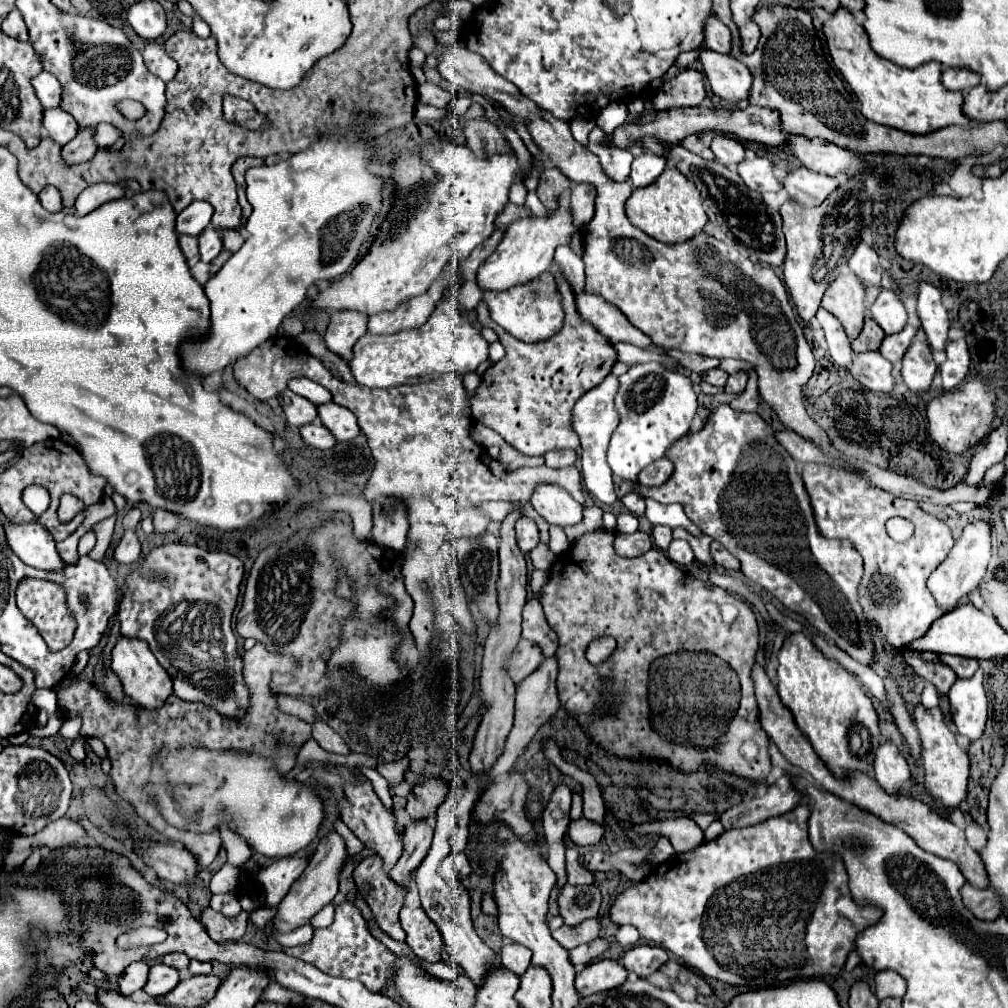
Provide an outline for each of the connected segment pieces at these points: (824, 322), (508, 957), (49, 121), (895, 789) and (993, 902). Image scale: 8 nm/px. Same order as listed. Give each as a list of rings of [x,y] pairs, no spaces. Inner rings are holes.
[[[819,307],[819,311],[817,311],[817,319],[819,319],[819,323],[825,331],[829,353],[831,353],[833,361],[839,363],[841,367],[847,367],[851,363],[853,351],[851,351],[851,345],[849,345],[849,339],[845,335],[845,331],[843,331],[843,325],[823,307]]]
[[[507,943],[501,949],[501,963],[517,975],[523,975],[531,963],[531,953],[523,945]]]
[[[59,107],[43,111],[43,129],[59,145],[69,143],[77,135],[75,119],[69,113],[65,113],[63,109],[59,109]]]
[[[887,741],[875,753],[875,777],[887,793],[905,795],[905,783],[911,781],[911,771],[899,749]]]
[[[967,883],[965,887],[961,888],[961,896],[963,897],[965,905],[979,919],[997,919],[999,913],[1003,913],[1001,897],[995,893],[993,887],[987,887],[987,893],[981,893],[981,891],[973,889]]]

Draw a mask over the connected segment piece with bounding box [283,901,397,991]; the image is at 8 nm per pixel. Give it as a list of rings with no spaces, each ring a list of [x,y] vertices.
[[[351,903],[337,905],[335,921],[333,925],[325,929],[315,929],[313,939],[299,947],[283,947],[283,951],[291,957],[299,957],[303,961],[309,961],[323,973],[343,977],[343,979],[357,979],[361,981],[369,991],[381,991],[387,987],[387,983],[393,981],[395,975],[395,961],[397,957],[381,943],[377,941],[369,929],[365,919],[361,917],[359,909]]]

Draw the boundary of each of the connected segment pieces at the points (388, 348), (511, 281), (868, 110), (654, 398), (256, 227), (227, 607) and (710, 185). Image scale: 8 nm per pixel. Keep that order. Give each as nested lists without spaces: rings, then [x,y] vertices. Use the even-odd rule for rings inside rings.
[[[441,303],[425,325],[413,331],[395,335],[363,335],[353,347],[353,359],[349,363],[353,377],[363,387],[395,387],[409,383],[411,377],[439,379],[447,373],[475,373],[477,367],[489,359],[489,343],[481,333],[469,325],[455,303]]]
[[[557,201],[557,207],[553,211],[547,211],[547,217],[533,215],[517,221],[505,231],[505,237],[499,243],[497,251],[479,267],[477,283],[483,289],[499,289],[499,291],[519,283],[527,283],[529,279],[549,269],[555,249],[559,245],[571,245],[573,233],[577,233],[577,227],[573,225],[571,209],[565,207],[561,201]]]
[[[843,7],[823,25],[823,31],[827,35],[827,47],[835,65],[851,85],[861,103],[861,113],[869,121],[889,125],[893,129],[903,129],[905,133],[913,135],[925,135],[949,125],[969,127],[975,123],[969,121],[961,109],[963,93],[949,91],[941,85],[941,63],[925,63],[917,69],[905,69],[901,65],[893,65],[893,61],[885,61],[873,53],[865,29]]]
[[[659,363],[633,365],[619,377],[615,409],[619,413],[619,425],[611,435],[607,463],[615,477],[637,483],[643,467],[661,459],[671,443],[687,435],[697,411],[697,395],[691,379],[679,371],[671,371]]]
[[[341,131],[323,135],[309,149],[291,155],[279,165],[251,167],[245,171],[247,201],[253,207],[245,225],[247,239],[243,247],[205,283],[205,295],[211,303],[209,329],[201,339],[189,339],[181,345],[179,357],[185,373],[207,377],[249,355],[257,345],[277,333],[283,317],[303,303],[309,285],[339,279],[357,261],[357,253],[379,209],[383,181],[367,171],[371,151],[365,149],[365,141],[361,137],[343,139],[343,135],[345,133]]]
[[[163,545],[153,549],[145,561],[127,575],[123,597],[119,603],[119,623],[125,637],[139,637],[149,643],[157,661],[173,679],[173,691],[183,701],[197,701],[229,719],[241,719],[249,707],[249,687],[243,681],[243,661],[237,651],[237,637],[231,629],[231,617],[243,581],[243,563],[225,551],[207,551],[195,545]],[[159,571],[169,577],[169,583],[149,581],[147,575]]]
[[[671,147],[665,153],[667,163],[673,161],[675,169],[685,173],[689,181],[693,181],[701,193],[701,199],[707,207],[717,213],[717,223],[721,229],[727,229],[731,237],[735,237],[745,249],[749,249],[751,257],[763,265],[781,267],[785,259],[785,237],[781,231],[781,215],[777,209],[771,209],[763,203],[757,191],[749,191],[735,169],[727,169],[717,161],[703,161],[701,157],[689,153],[683,147]]]

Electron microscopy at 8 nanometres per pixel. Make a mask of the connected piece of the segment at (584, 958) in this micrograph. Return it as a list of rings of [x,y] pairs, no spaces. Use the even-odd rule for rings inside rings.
[[[597,937],[593,943],[579,945],[579,947],[571,949],[571,951],[569,951],[571,963],[573,963],[575,967],[583,967],[583,965],[591,963],[595,957],[599,957],[607,947],[609,947],[609,941],[603,939],[603,937]]]

